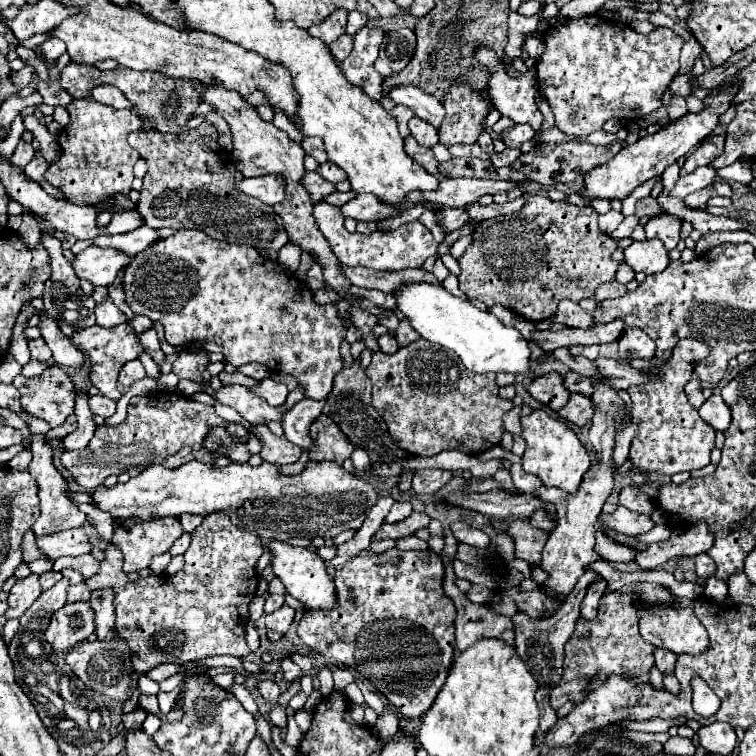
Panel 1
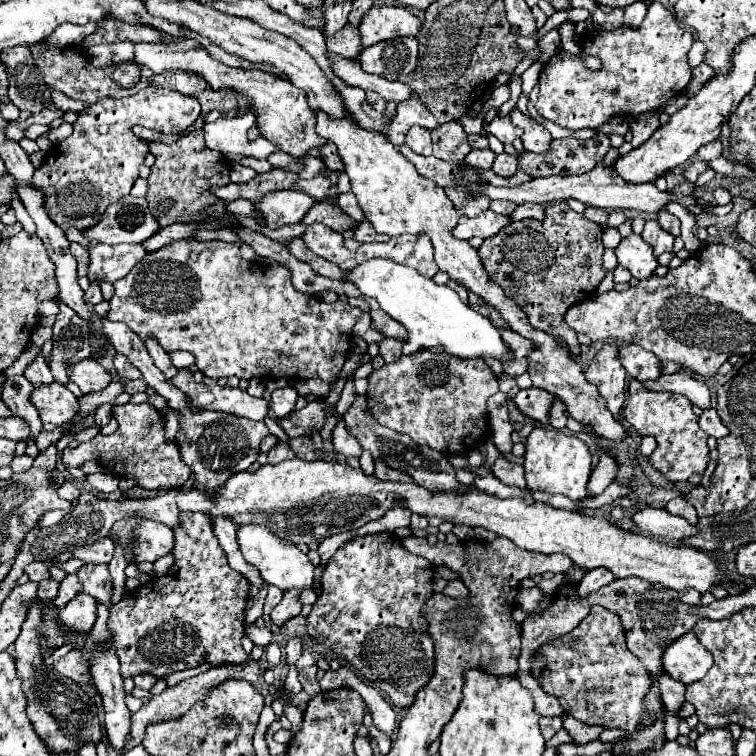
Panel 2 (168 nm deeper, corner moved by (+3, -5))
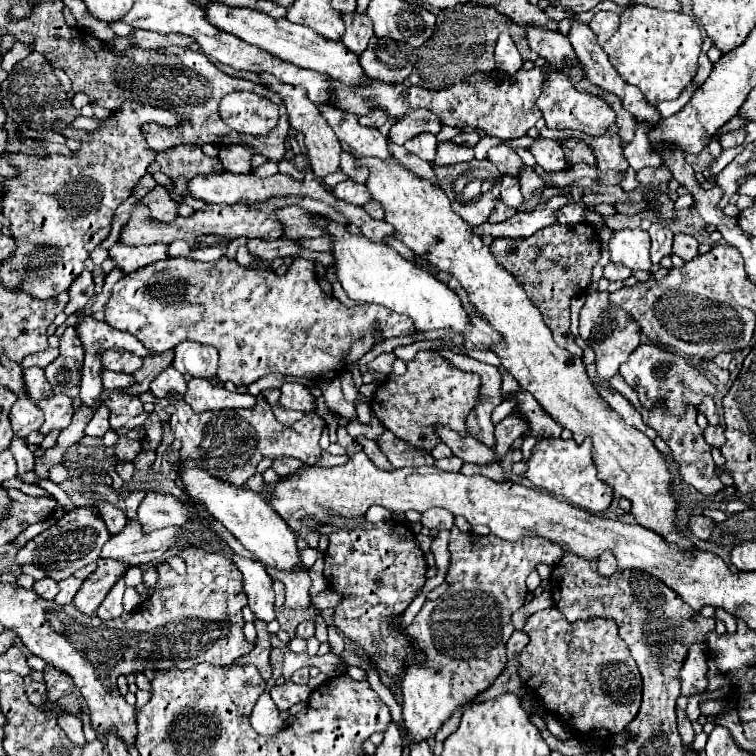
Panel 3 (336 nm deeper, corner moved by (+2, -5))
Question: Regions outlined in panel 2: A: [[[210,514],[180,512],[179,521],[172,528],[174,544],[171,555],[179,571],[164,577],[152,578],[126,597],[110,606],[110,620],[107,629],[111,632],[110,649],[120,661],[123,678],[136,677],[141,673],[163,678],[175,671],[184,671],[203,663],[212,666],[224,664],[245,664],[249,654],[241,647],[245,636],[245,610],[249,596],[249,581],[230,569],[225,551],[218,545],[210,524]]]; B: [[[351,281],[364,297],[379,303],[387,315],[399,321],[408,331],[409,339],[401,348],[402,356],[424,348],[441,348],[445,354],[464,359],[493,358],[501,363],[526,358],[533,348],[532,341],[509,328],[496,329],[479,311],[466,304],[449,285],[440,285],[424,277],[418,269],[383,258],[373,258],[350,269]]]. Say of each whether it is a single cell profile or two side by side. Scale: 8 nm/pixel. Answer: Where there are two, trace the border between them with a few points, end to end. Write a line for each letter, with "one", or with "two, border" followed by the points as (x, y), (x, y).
A: one
B: two, border (498, 329), (500, 338), (514, 358)

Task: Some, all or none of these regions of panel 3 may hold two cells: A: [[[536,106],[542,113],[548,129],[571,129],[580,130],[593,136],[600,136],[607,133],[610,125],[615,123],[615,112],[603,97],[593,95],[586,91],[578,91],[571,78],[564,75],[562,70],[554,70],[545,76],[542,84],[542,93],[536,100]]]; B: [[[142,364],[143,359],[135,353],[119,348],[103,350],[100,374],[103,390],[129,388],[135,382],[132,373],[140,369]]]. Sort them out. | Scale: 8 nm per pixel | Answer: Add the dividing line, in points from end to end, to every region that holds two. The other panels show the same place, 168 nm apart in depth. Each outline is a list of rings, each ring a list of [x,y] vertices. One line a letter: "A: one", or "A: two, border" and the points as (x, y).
A: one
B: two, border (103, 368), (117, 371), (131, 374)

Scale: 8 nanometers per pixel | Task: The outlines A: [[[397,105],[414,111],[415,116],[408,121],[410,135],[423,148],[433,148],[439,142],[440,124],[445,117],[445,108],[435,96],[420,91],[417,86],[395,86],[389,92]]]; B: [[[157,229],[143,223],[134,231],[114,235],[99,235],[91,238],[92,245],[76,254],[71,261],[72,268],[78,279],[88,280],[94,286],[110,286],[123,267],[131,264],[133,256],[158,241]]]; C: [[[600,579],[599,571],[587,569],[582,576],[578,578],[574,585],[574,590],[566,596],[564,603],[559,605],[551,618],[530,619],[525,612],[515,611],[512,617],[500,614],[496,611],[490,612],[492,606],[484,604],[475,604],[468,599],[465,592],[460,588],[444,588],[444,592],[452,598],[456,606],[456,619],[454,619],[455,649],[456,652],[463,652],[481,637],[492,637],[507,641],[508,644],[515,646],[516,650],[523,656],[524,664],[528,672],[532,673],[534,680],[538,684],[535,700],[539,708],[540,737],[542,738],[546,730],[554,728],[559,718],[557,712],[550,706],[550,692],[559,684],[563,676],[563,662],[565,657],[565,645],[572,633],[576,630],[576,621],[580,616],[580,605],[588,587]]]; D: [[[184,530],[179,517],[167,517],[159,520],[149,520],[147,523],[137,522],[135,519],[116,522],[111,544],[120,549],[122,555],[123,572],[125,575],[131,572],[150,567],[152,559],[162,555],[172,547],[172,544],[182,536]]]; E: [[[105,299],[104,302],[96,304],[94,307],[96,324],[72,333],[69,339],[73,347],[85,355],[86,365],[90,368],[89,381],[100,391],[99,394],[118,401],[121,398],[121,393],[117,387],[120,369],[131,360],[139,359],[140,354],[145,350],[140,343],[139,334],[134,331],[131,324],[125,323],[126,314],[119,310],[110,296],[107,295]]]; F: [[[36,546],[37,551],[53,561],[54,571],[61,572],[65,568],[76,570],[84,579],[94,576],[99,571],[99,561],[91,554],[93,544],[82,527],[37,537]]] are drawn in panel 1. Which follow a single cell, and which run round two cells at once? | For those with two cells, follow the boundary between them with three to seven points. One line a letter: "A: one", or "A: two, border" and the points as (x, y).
A: two, border (415, 115), (431, 123), (439, 130)
B: two, border (92, 245), (110, 246), (131, 257)
C: two, border (511, 617), (513, 631), (515, 645)
D: one
E: two, border (124, 323), (117, 323), (109, 327), (96, 324)
F: two, border (90, 554), (64, 555), (53, 561)

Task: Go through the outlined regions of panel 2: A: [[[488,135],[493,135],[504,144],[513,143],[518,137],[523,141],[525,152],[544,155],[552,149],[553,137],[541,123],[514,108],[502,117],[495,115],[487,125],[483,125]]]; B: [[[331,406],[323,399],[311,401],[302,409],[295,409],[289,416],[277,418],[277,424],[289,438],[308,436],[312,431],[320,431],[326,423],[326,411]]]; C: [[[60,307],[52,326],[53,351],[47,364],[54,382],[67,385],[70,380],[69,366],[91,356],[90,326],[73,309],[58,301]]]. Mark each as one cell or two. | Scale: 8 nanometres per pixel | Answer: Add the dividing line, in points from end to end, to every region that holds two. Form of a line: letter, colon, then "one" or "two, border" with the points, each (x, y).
A: two, border (510, 114), (510, 120), (523, 132), (521, 137)
B: one
C: one

